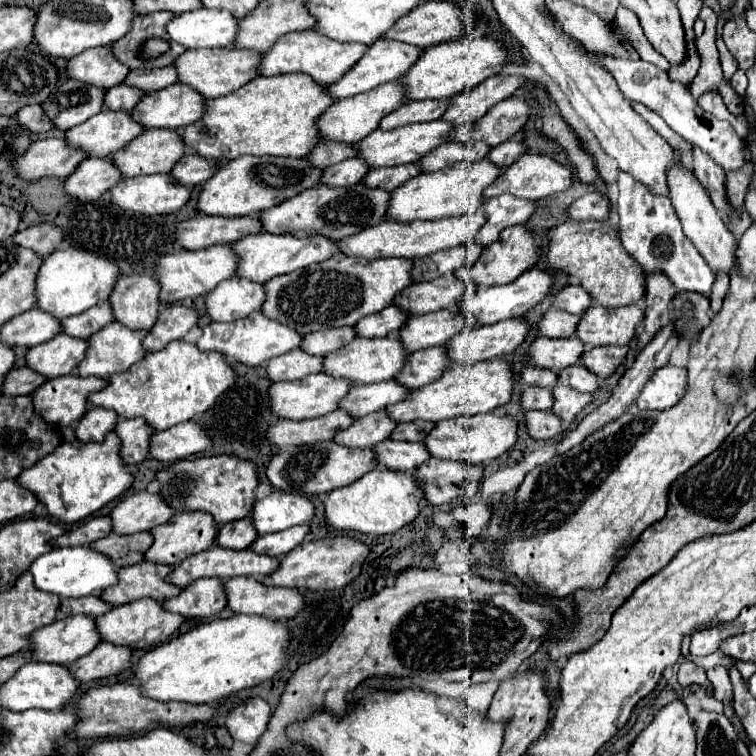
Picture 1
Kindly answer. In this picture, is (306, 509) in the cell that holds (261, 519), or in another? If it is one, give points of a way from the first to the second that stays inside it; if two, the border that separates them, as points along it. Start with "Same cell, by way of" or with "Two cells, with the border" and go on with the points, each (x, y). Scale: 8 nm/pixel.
Same cell, by way of (277, 511), (288, 521)

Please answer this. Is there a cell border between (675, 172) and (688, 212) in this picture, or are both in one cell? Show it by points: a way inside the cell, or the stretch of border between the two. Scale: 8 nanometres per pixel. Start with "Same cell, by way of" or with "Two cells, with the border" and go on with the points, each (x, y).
Same cell, by way of (685, 189)

